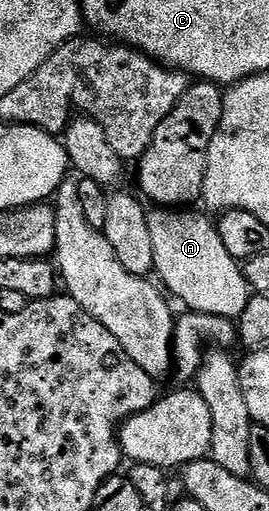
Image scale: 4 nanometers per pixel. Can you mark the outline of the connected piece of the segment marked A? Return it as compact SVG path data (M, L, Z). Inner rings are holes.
M156 208L149 213L155 277L160 277L164 281L163 289L173 299L185 302L189 311L239 319L250 297L241 263L226 252L226 244L222 244L222 236L216 231L216 222L194 211L192 208Z

